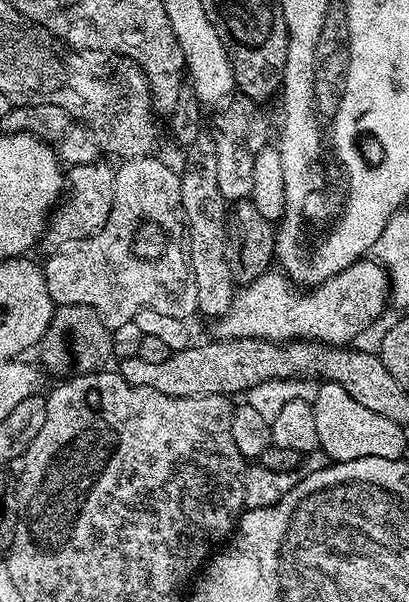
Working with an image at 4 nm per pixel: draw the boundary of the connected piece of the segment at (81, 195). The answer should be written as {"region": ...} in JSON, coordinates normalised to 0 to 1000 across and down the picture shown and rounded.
{"region":[[[242,262],[210,274],[178,272],[164,281],[166,334],[161,326],[154,337],[125,354],[103,394],[105,410],[117,410],[117,415],[144,415],[164,405],[188,405],[193,399],[205,399],[213,392],[227,392],[232,385],[244,384],[259,362],[269,362],[269,349],[279,342],[284,327],[284,279],[254,269]]]}

